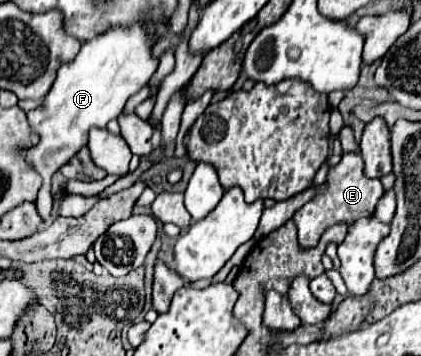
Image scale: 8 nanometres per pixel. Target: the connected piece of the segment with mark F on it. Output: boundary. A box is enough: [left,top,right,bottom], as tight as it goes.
[24,24,158,220]

